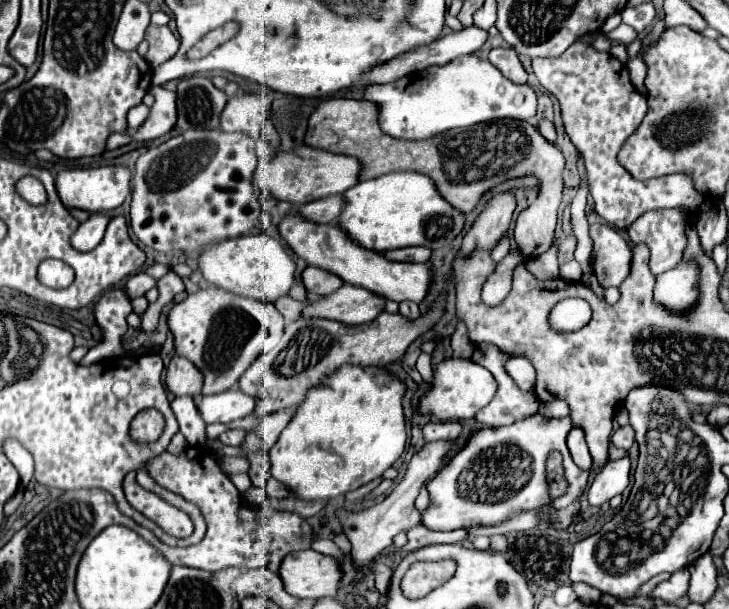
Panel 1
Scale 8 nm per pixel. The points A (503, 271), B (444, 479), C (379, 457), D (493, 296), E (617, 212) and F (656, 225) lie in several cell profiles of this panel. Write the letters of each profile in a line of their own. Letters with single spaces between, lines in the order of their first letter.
A D
B
C
E
F

